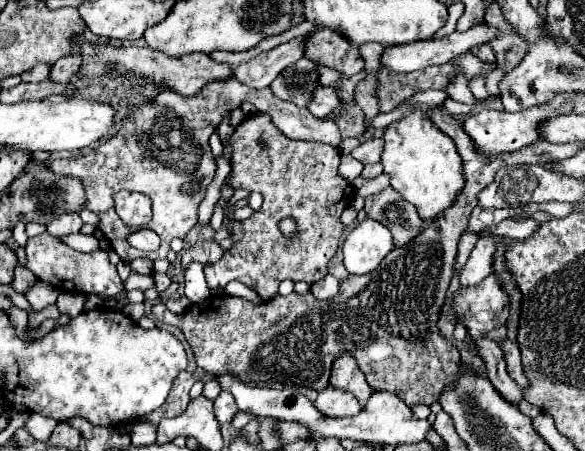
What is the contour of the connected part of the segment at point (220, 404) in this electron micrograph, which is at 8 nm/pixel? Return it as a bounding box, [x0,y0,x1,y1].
[215,392,237,424]

